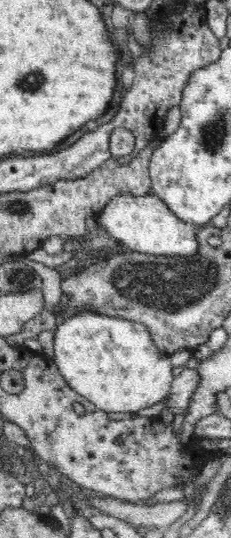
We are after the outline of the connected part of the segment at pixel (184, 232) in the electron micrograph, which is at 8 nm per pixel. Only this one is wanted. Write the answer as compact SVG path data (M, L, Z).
M114 196L106 206L106 212L98 218L106 226L110 242L126 242L128 250L154 256L154 258L198 258L200 242L198 228L176 218L170 208L156 196Z

